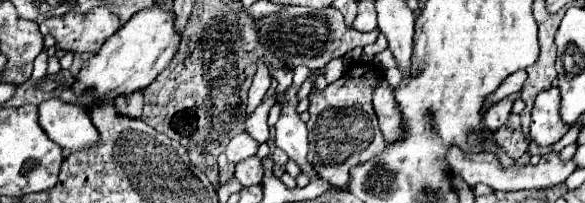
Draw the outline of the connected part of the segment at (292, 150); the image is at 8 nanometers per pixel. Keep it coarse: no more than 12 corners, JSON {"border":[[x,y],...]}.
{"border":[[290,86],[276,122],[276,146],[286,150],[310,182],[320,180],[308,162],[308,128],[296,114]]}

